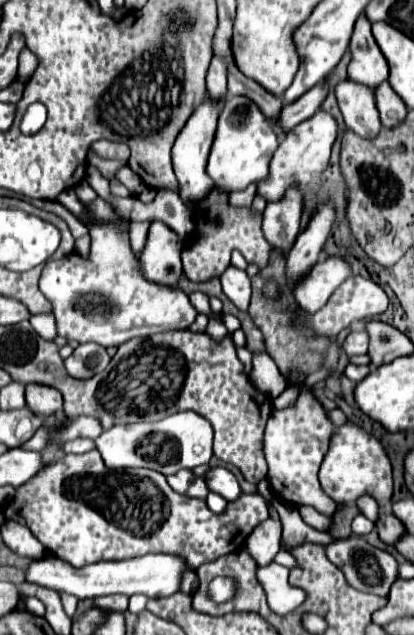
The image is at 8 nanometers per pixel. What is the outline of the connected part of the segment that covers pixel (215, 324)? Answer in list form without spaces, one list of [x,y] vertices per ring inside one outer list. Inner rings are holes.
[[[222,312],[215,313],[214,316],[208,318],[206,332],[208,332],[214,340],[218,340],[218,342],[228,334],[226,326],[222,323]]]

